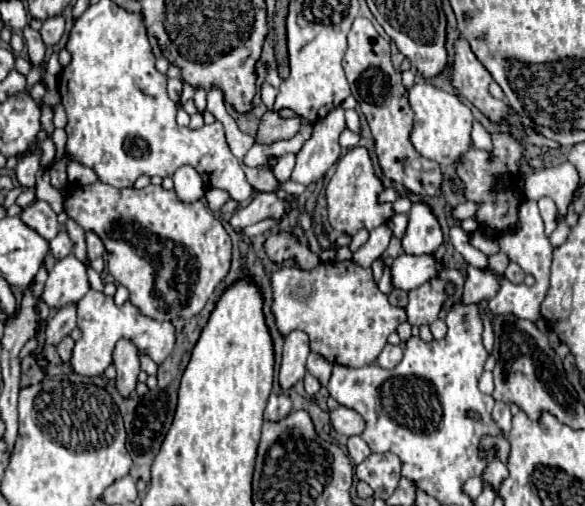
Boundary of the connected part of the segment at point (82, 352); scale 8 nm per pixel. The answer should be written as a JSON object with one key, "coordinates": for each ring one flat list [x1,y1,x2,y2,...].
{"coordinates":[[90,289,84,295,84,299,76,305,76,311,78,311,78,327,82,327,80,329,82,339,76,341,76,345,74,345,70,367,80,375,88,375,88,377,102,375,104,369,108,365,112,365,112,351,114,351,114,345,118,343,118,339,132,341,136,345,138,353,144,351,156,365,162,365,164,359,174,349,174,341,176,341,174,325,170,321,156,321,156,319,142,315,138,311,138,307,134,307,130,301,126,301,124,305,118,307,112,297,104,295,102,291]]}

